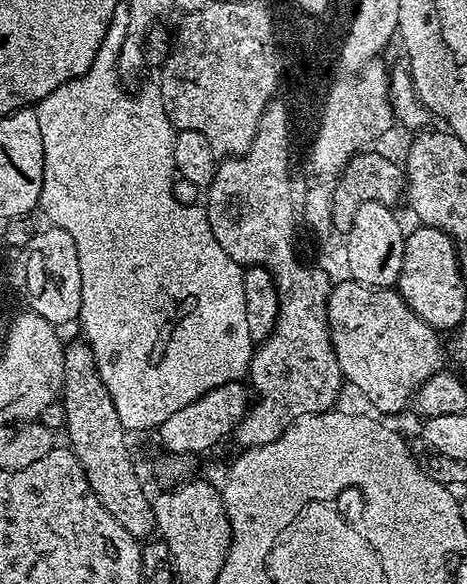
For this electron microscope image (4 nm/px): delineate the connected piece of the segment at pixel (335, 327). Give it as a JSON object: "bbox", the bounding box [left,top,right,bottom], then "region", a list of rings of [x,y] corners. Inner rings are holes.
{"bbox":[327,280,442,414],"region":[[[344,280],[329,291],[327,320],[329,321],[329,339],[335,348],[339,360],[342,379],[349,382],[374,406],[376,413],[397,414],[413,401],[413,391],[420,388],[425,381],[442,369],[441,338],[438,331],[432,330],[418,314],[401,299],[393,288],[364,286],[362,282]]]}

